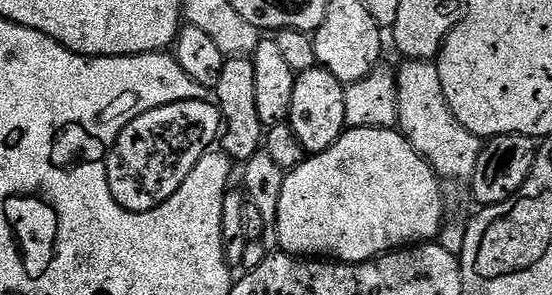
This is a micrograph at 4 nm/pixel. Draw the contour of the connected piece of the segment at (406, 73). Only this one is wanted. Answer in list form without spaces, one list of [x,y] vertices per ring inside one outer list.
[[[405,60],[403,64],[404,66],[396,69],[399,132],[412,144],[414,151],[428,161],[437,177],[445,182],[467,182],[478,163],[482,148],[481,138],[457,123],[456,116],[446,103],[442,79],[438,79],[438,71],[432,61]]]

